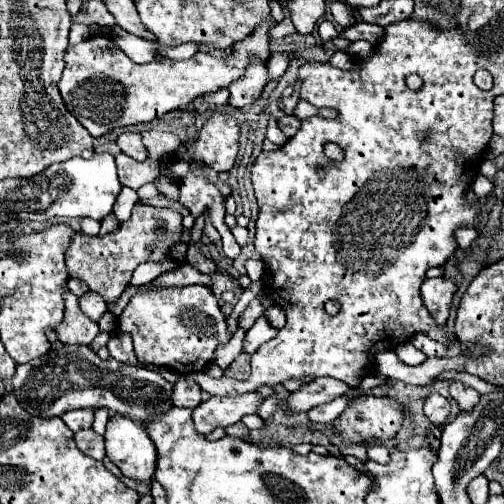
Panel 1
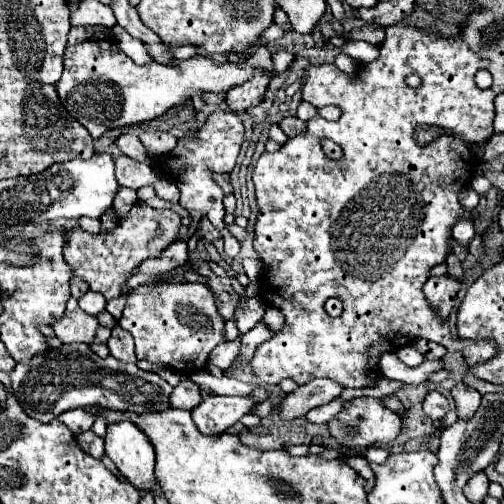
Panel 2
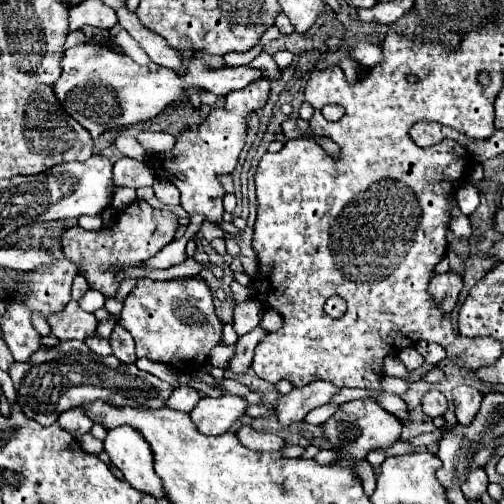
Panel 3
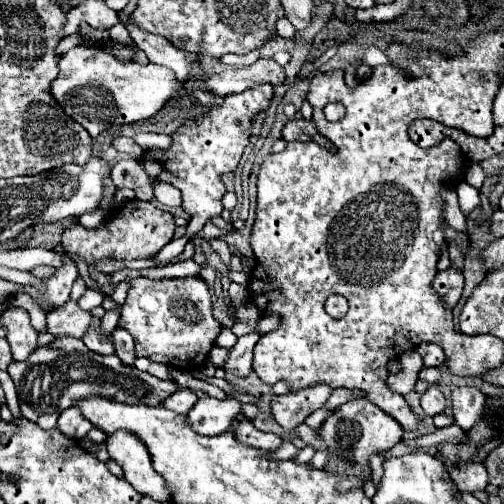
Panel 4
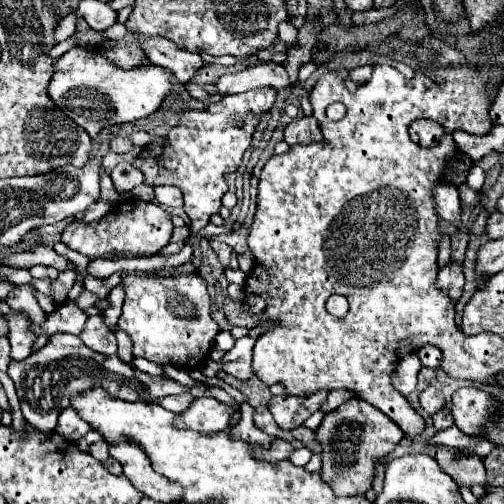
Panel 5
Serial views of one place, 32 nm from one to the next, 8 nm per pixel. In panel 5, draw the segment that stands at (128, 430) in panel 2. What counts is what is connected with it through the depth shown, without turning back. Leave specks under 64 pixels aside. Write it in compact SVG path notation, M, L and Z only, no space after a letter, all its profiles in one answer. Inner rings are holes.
M122 440L118 444L110 444L110 456L122 464L124 476L144 496L158 502L176 502L182 496L178 484L164 480L164 476L152 470L152 466L148 464L148 456L140 446L136 446L136 442Z

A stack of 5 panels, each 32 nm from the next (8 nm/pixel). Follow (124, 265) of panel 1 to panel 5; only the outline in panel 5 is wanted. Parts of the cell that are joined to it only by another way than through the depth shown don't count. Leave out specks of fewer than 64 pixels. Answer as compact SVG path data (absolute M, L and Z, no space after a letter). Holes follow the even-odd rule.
M130 198L120 202L112 212L108 212L100 222L96 224L84 224L80 220L74 220L66 226L62 232L62 244L66 244L70 250L76 250L90 260L96 258L136 258L136 256L154 256L160 252L172 236L172 220L170 214L162 208L158 208L152 202L142 202L138 198Z

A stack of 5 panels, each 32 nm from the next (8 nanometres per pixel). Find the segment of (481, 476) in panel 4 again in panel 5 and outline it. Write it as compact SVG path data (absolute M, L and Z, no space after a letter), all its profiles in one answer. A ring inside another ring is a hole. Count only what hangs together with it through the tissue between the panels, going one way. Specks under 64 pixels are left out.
M438 448L436 452L436 460L442 466L444 472L448 472L452 476L452 480L462 488L472 488L472 486L486 486L486 470L484 464L478 456L470 456L470 458L462 458L456 456L454 452L446 452L444 448Z

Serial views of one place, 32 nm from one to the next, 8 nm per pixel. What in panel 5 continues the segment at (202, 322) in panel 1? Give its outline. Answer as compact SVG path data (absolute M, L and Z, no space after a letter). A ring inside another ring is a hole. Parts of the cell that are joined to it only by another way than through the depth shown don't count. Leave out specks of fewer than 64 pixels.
M136 272L134 276L124 276L122 284L126 286L126 300L122 306L122 316L118 320L118 328L128 332L134 344L134 356L142 356L156 364L172 364L182 370L196 368L212 350L214 338L220 332L218 324L214 322L210 314L210 294L206 288L206 282L198 274L188 276L164 276L154 278L142 272Z

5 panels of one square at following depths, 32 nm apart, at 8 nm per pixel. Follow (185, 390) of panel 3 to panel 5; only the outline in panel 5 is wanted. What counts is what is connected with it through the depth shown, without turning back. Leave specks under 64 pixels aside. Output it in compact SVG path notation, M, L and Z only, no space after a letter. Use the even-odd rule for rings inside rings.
M184 392L184 394L176 394L176 396L166 396L164 402L158 402L158 404L164 406L166 410L172 410L172 412L180 414L180 412L184 412L190 406L192 398L194 398L192 392Z

